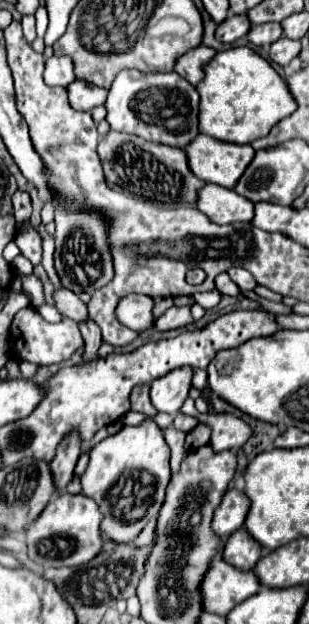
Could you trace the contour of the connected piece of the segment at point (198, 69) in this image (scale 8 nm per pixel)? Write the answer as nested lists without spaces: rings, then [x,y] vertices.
[[[198,46],[198,48],[192,48],[190,52],[186,52],[184,56],[178,58],[176,62],[176,72],[186,78],[192,86],[196,86],[202,78],[204,78],[204,66],[212,60],[212,56],[216,54],[214,48],[208,48],[208,46]]]

